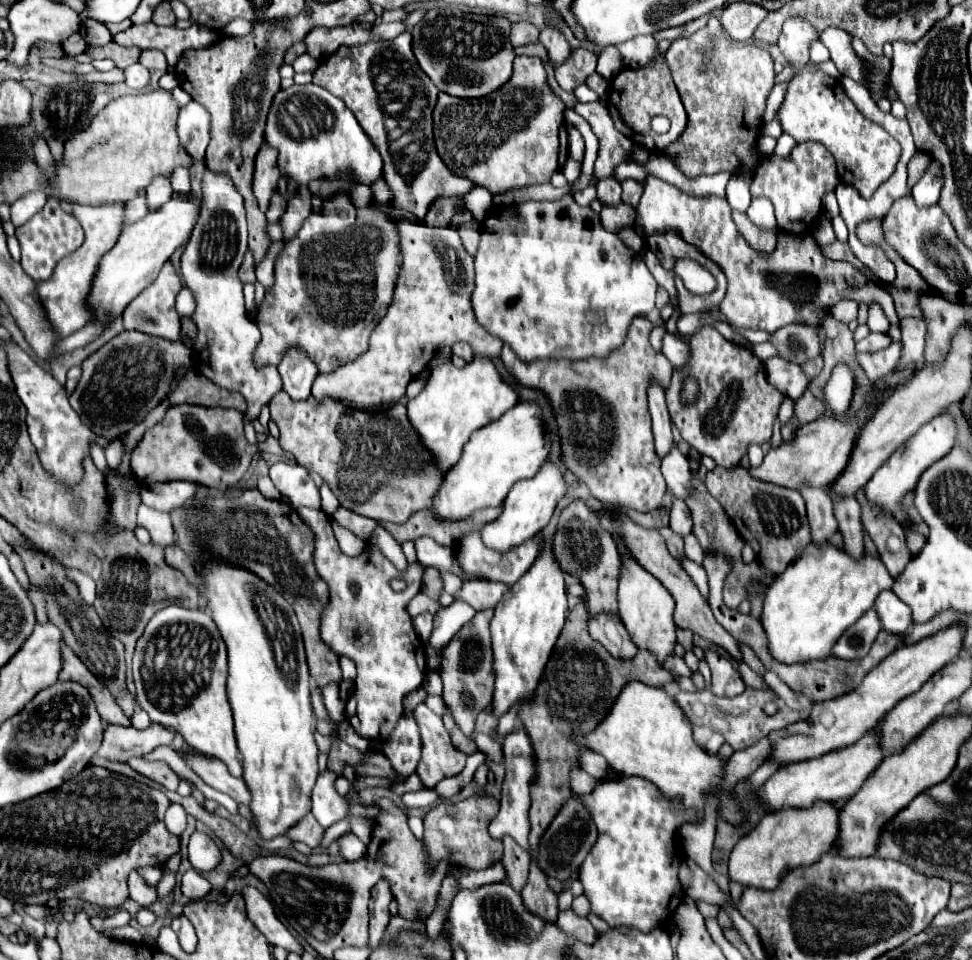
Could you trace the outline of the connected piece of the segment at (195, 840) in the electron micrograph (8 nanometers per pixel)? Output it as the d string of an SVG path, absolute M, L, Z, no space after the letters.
M196 830L189 840L188 859L196 870L210 872L220 864L222 856L220 856L216 842L210 836L206 836L204 832Z

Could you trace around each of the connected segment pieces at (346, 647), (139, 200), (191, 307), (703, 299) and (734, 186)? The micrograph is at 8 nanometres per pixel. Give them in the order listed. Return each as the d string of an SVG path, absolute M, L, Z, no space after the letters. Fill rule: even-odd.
M298 508L298 514L300 514L302 520L306 520L306 524L312 528L312 532L316 536L316 552L314 552L316 570L330 584L330 594L332 594L330 602L326 604L324 612L320 614L320 638L332 652L336 652L338 656L350 658L358 668L356 690L346 702L346 718L354 726L354 730L358 734L362 734L364 738L368 738L372 742L386 742L390 732L394 730L396 722L400 720L400 716L404 712L404 708L402 708L404 696L418 690L426 680L424 644L416 636L414 626L412 626L412 616L406 610L408 602L422 588L424 566L420 562L414 562L414 564L408 564L406 570L396 570L396 566L378 548L374 548L370 544L366 544L366 548L362 550L360 556L346 556L340 550L340 546L338 546L338 542L334 538L330 518L322 510ZM390 578L406 580L408 590L400 592L400 594L392 592L392 588L388 586Z
M140 190L140 194L126 204L126 216L124 224L132 224L148 214L148 204L146 204L146 190Z
M186 288L180 290L178 294L178 300L176 300L176 312L180 318L190 318L192 312L196 310L196 304L192 300L192 292L188 292Z
M712 268L712 272L718 278L718 288L712 294L696 296L696 294L688 294L688 290L684 286L678 286L682 314L696 314L696 312L702 312L702 310L706 310L706 308L722 302L724 294L726 294L726 276L724 276L724 272L720 268Z
M732 176L726 188L726 200L730 204L732 210L738 212L746 212L750 206L750 180L742 178L742 176Z

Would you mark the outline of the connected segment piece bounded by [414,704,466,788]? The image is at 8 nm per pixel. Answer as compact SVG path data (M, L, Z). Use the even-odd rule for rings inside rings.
M418 704L414 708L414 718L422 742L422 756L416 766L416 776L424 788L434 788L442 778L460 774L464 770L466 756L460 750L452 748L442 718L430 712L426 704Z

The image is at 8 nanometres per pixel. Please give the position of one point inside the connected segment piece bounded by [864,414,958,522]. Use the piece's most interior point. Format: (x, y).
(897, 476)

